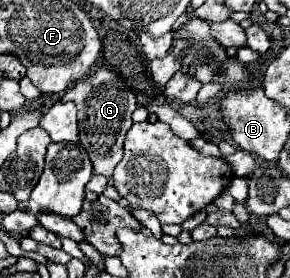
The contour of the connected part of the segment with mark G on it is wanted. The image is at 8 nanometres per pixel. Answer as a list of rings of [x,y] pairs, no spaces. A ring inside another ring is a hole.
[[[103,66],[97,68],[93,74],[89,74],[87,78],[73,84],[63,94],[61,102],[75,102],[79,118],[79,142],[89,154],[93,174],[101,174],[109,178],[109,184],[113,184],[113,170],[123,158],[123,140],[133,124],[131,114],[137,108],[135,94],[127,88],[127,84],[119,78],[115,70]]]

